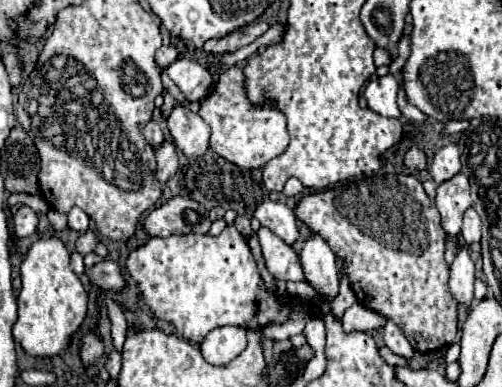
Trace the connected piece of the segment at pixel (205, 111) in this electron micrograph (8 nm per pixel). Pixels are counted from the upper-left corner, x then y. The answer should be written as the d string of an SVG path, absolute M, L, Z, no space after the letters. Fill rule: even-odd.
M231 66L219 74L213 92L201 100L199 116L211 128L211 150L239 168L263 168L289 144L285 114L271 104L271 98L265 98L261 106L249 100L243 66Z

